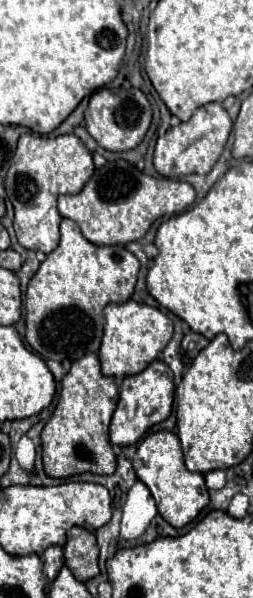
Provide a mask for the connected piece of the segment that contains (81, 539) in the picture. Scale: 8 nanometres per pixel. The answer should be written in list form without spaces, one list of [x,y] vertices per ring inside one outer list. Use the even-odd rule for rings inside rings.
[[[71,528],[67,532],[65,544],[65,566],[71,568],[73,576],[79,582],[87,582],[99,574],[97,566],[99,546],[95,542],[95,534],[85,528]]]

